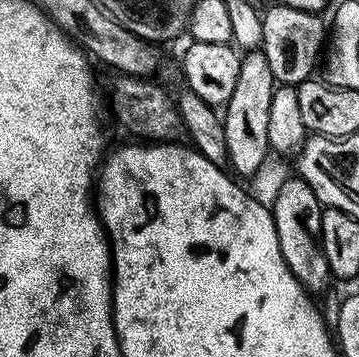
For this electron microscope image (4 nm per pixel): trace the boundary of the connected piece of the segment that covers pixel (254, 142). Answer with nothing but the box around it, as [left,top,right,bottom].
[222,50,275,178]

